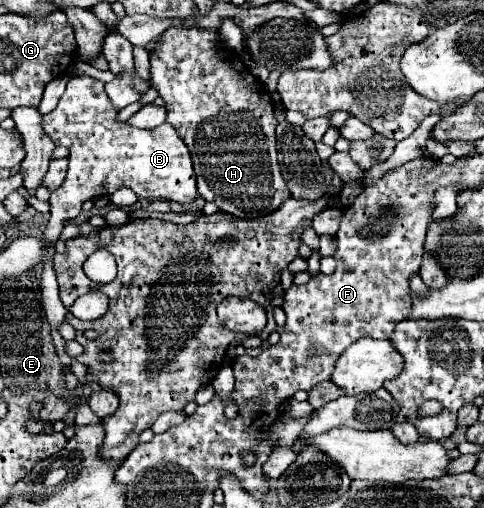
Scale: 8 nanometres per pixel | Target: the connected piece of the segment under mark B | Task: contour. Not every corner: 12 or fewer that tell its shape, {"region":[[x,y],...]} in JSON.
{"region":[[73,77],[41,121],[69,149],[51,217],[129,187],[191,203],[191,153],[165,123],[117,119],[101,81]]}

